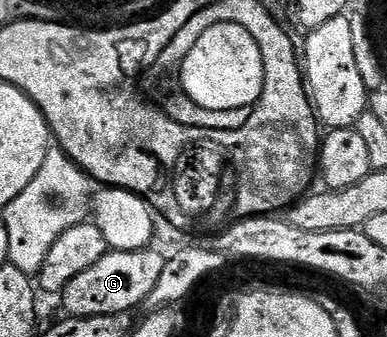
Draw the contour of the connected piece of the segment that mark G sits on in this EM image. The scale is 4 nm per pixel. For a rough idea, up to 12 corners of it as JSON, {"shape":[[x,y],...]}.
{"shape":[[110,250],[59,295],[74,318],[144,303],[167,259]]}

